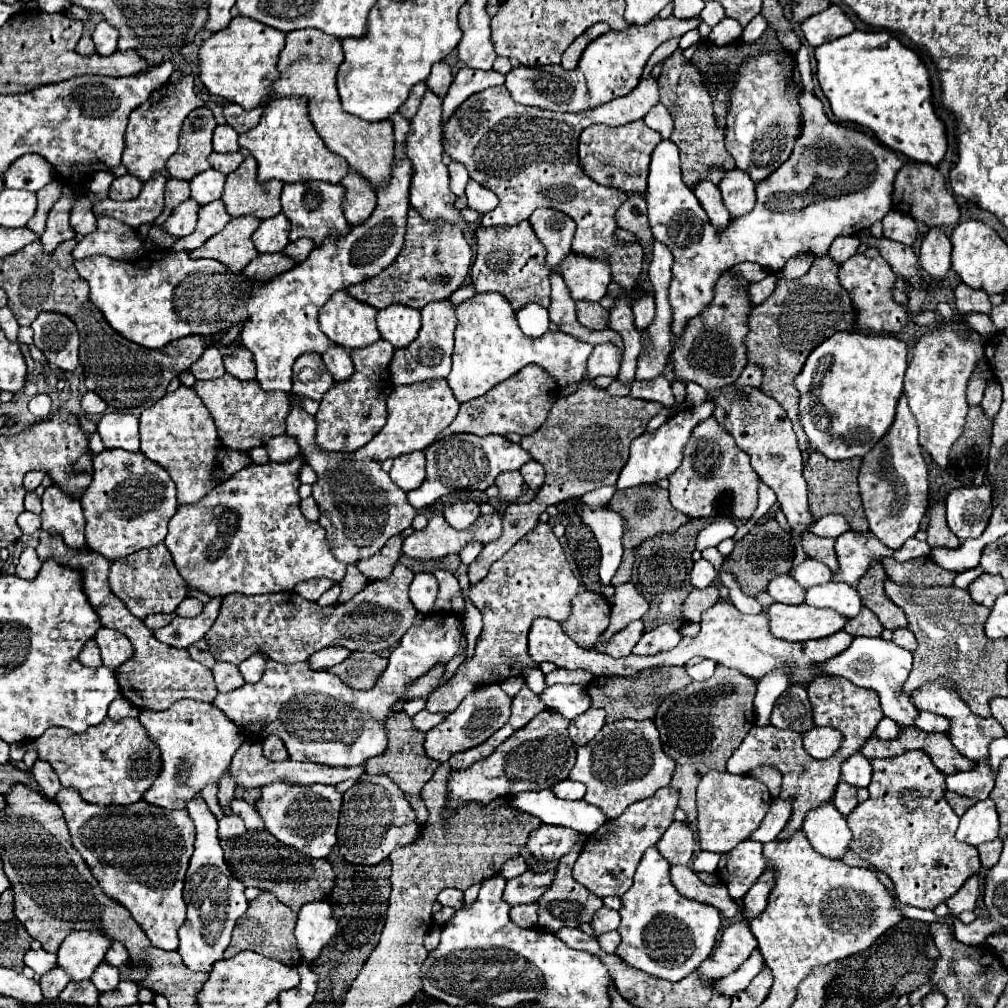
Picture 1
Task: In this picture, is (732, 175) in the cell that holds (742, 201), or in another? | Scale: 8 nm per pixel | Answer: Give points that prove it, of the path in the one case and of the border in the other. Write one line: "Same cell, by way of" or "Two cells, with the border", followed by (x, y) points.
Same cell, by way of (746, 191)

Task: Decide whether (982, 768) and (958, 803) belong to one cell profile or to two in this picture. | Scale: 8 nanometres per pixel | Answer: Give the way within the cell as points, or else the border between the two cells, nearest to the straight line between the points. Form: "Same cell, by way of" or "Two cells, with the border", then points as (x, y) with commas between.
Two cells, with the border (946, 791), (956, 792), (957, 794), (963, 796), (973, 797), (976, 798), (978, 801)

